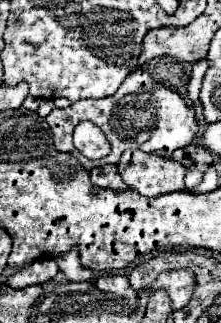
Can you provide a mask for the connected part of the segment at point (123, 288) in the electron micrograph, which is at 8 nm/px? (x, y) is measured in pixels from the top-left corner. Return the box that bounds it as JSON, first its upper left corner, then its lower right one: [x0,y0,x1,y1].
[95,275,137,307]

